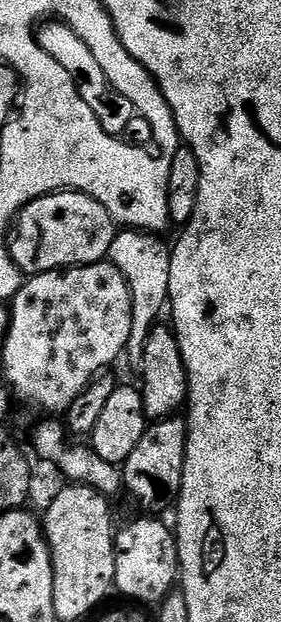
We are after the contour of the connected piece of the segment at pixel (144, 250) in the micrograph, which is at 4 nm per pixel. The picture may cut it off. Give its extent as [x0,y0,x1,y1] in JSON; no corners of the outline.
[109,231,171,367]

